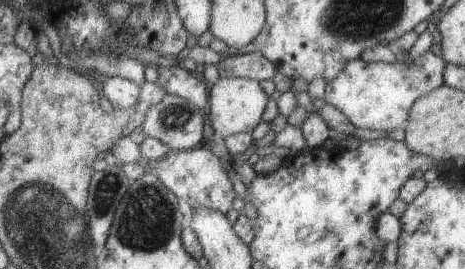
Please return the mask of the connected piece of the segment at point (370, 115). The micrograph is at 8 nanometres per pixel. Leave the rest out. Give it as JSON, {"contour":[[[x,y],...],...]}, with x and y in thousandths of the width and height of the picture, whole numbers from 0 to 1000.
{"contour":[[[935,178],[908,197],[899,219],[877,219],[871,238],[794,234],[761,219],[748,227],[740,257],[701,309],[695,372],[731,413],[766,476],[839,494],[867,472],[869,450],[877,442],[877,405],[899,361],[953,312],[955,245],[957,227]]]}

